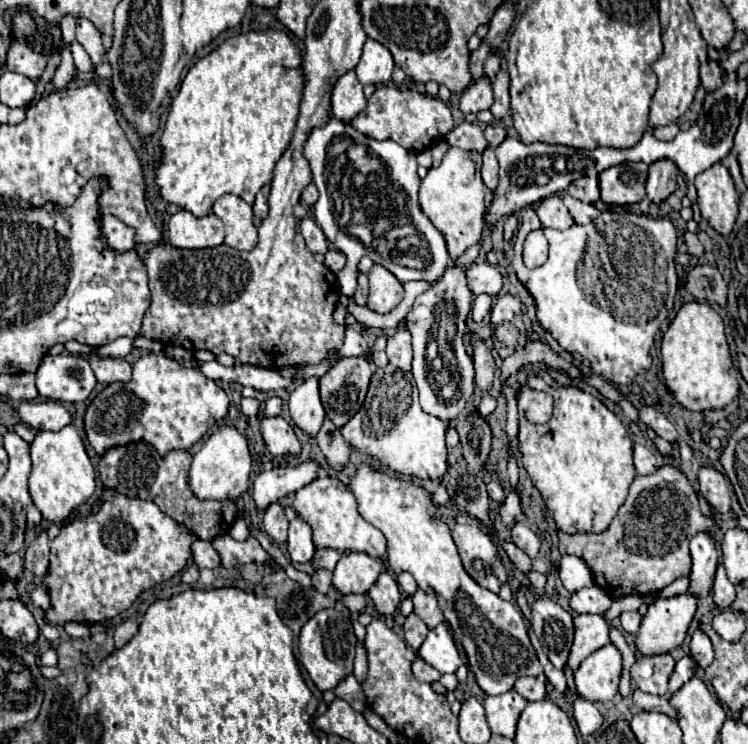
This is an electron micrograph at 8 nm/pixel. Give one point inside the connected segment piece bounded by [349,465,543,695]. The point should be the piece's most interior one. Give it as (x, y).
(494, 638)

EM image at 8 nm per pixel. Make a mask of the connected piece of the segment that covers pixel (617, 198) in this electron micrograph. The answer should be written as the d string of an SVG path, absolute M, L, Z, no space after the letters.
M619 163L599 173L601 201L613 205L631 205L645 199L647 165Z

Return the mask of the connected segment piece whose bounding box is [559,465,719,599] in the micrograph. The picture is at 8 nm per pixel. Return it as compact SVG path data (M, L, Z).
M663 465L653 475L635 477L627 501L603 533L567 535L559 531L559 551L561 555L565 553L583 559L593 573L595 585L611 599L619 599L627 595L657 593L675 579L689 575L689 541L701 531L713 535L719 531L719 525L713 517L701 513L697 493L689 479L677 467Z

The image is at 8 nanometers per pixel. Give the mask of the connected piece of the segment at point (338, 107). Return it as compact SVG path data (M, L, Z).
M355 71L345 73L335 83L331 105L333 105L333 117L343 123L351 123L361 111L365 111L367 99L363 95L363 85L355 77Z

